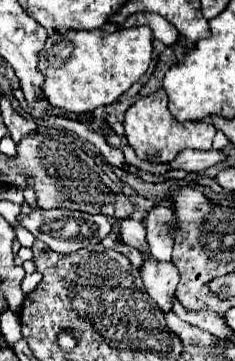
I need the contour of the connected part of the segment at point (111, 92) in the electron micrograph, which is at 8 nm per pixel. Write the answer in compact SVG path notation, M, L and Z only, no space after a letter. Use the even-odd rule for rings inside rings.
M147 26L121 28L115 32L105 32L105 30L55 32L53 36L47 38L45 48L39 54L39 70L45 72L43 94L47 96L51 106L65 108L75 114L93 112L99 106L107 106L115 102L123 92L127 92L147 72L151 54L153 54L153 32Z

